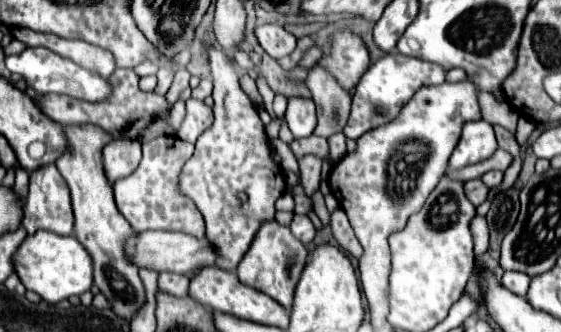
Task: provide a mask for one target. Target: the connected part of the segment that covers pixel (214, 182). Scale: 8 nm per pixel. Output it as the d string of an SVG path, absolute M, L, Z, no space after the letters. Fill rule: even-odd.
M216 42L210 44L208 56L214 76L214 124L196 140L196 150L182 168L178 190L202 212L206 236L210 236L214 248L222 252L222 264L218 266L236 270L260 226L274 220L274 202L286 192L286 180L282 168L274 162L258 110L240 88L240 76L232 54ZM240 192L248 196L246 204L240 202Z

